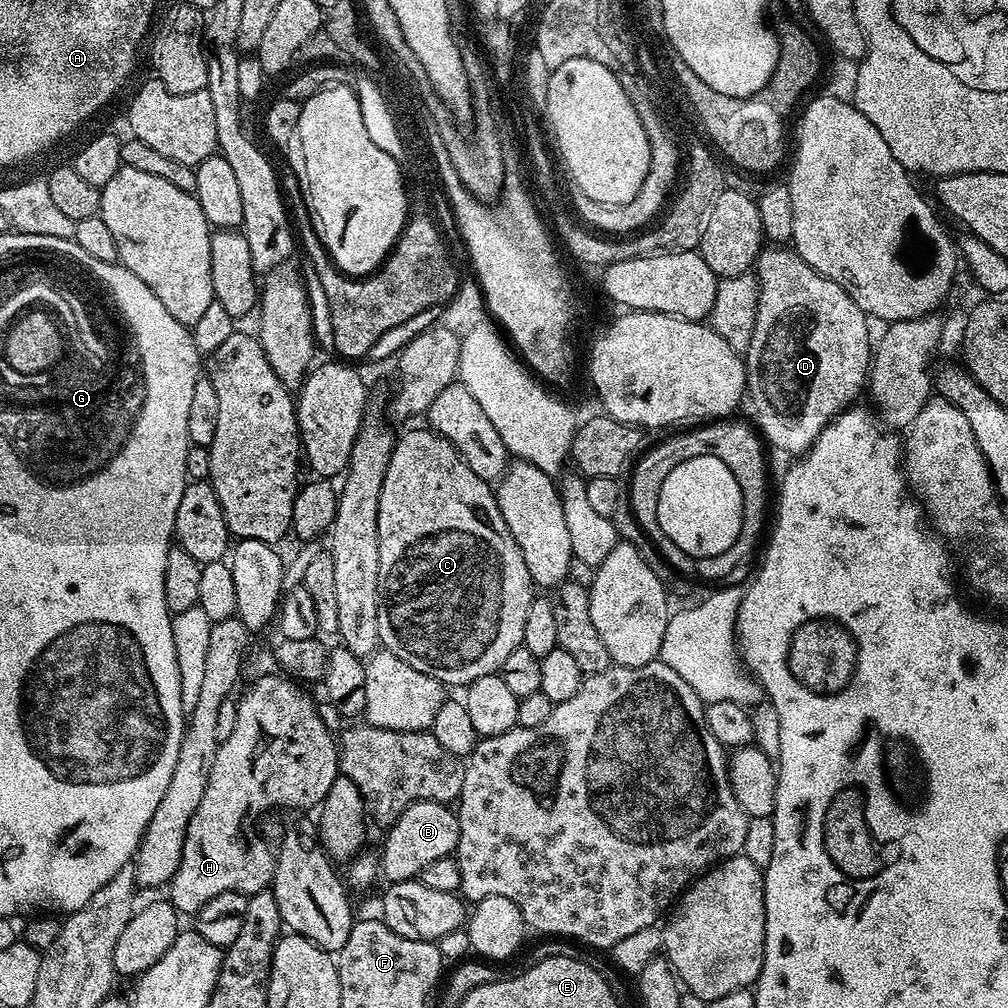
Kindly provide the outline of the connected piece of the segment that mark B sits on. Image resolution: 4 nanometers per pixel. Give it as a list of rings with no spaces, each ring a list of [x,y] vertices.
[[[419,800],[411,804],[387,829],[384,853],[379,853],[378,868],[385,881],[414,880],[430,862],[452,856],[458,846],[458,818],[447,804]]]

